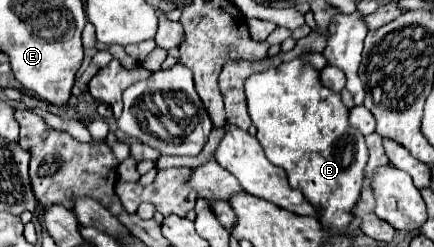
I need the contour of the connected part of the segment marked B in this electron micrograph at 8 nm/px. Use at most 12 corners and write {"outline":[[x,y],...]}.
{"outline":[[301,58],[251,74],[269,162],[327,230],[353,220],[367,146]]}

